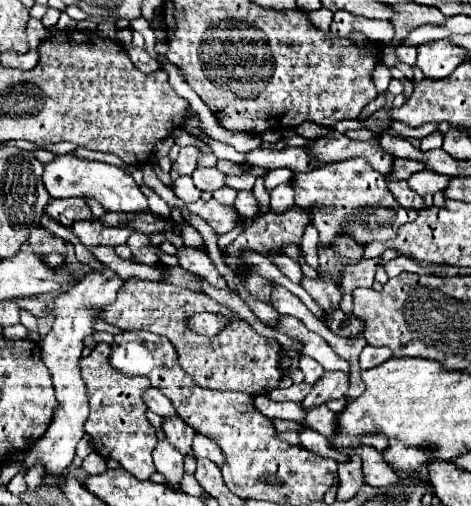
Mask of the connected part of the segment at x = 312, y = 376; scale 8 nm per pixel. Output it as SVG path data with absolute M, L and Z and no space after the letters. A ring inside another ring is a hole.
M300 356L300 370L304 372L306 384L314 384L324 374L322 366L318 366L318 362L314 362L312 358L306 358L306 356Z

